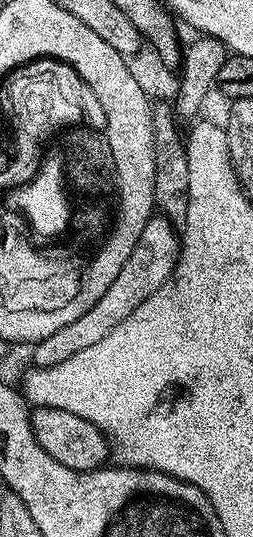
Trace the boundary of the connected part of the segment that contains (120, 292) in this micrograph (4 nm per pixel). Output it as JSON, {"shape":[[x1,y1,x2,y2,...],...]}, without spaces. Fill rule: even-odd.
{"shape":[[153,215,147,222,147,226,143,226,131,258,127,258,123,270,119,270,115,282,111,282,111,286,107,289,107,294,103,294,103,298,99,298,99,302,95,302,91,310,87,310,89,344,95,346,95,342,107,338,107,334,111,334,115,326,119,326,119,322,123,322,123,318,131,314,131,310,143,306,143,302,147,302,151,294,155,294,163,285,168,284,177,271,180,258,181,238,178,229,174,228,173,223,165,216]]}

